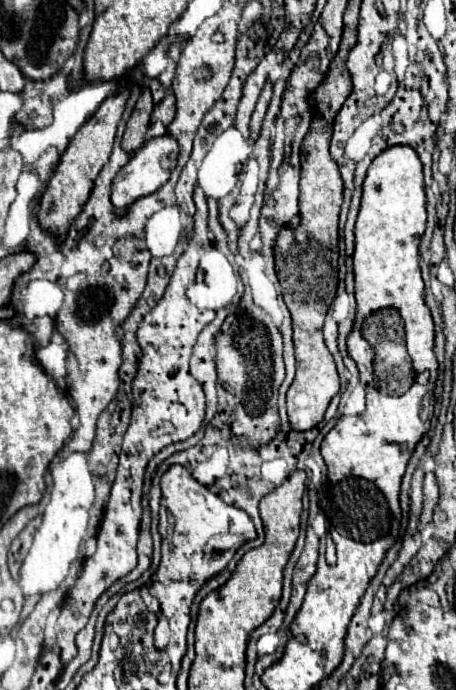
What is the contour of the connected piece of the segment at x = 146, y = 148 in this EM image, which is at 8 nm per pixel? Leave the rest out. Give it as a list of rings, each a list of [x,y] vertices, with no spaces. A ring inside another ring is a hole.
[[[169,133],[163,135],[163,137],[155,137],[155,139],[147,141],[143,147],[139,147],[133,153],[131,161],[119,171],[119,175],[113,181],[113,197],[111,197],[111,201],[113,201],[115,209],[117,209],[117,213],[119,215],[125,213],[125,209],[135,199],[139,199],[143,195],[151,195],[161,185],[165,185],[169,181],[169,177],[171,177],[171,171],[177,165],[177,157],[179,157],[179,145],[177,145],[177,141]]]

